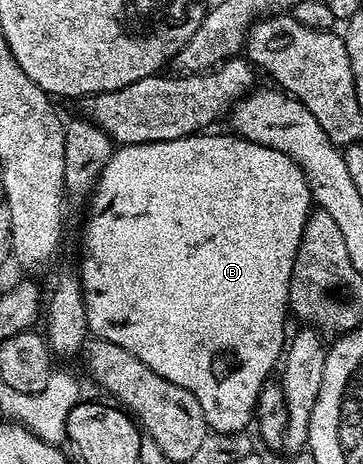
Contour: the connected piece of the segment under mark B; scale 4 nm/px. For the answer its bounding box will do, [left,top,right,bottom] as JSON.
[78,131,314,433]

